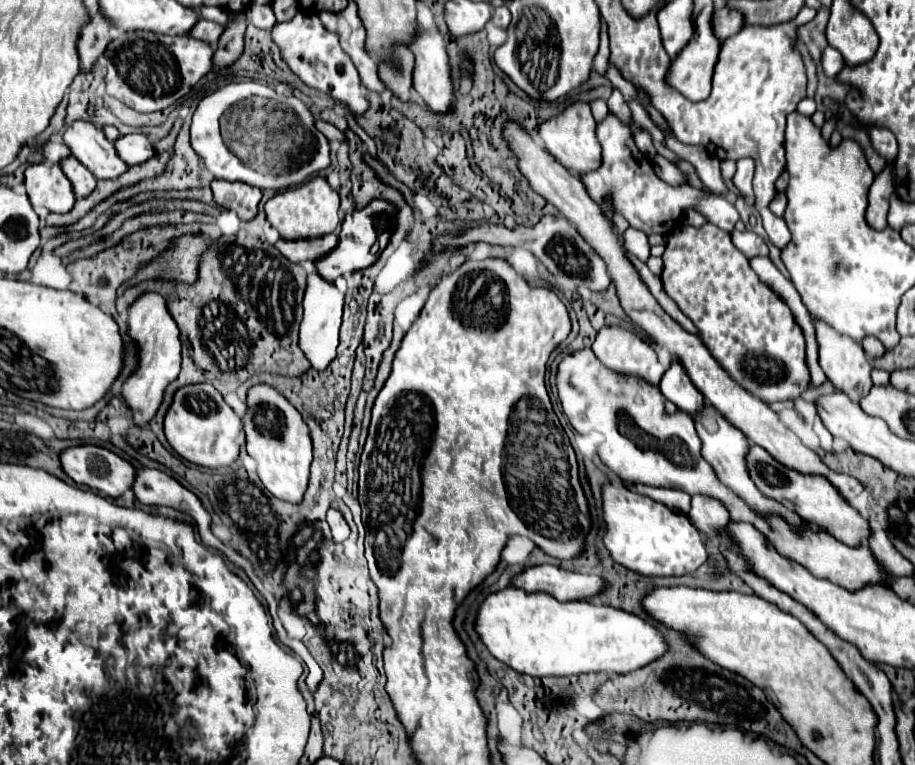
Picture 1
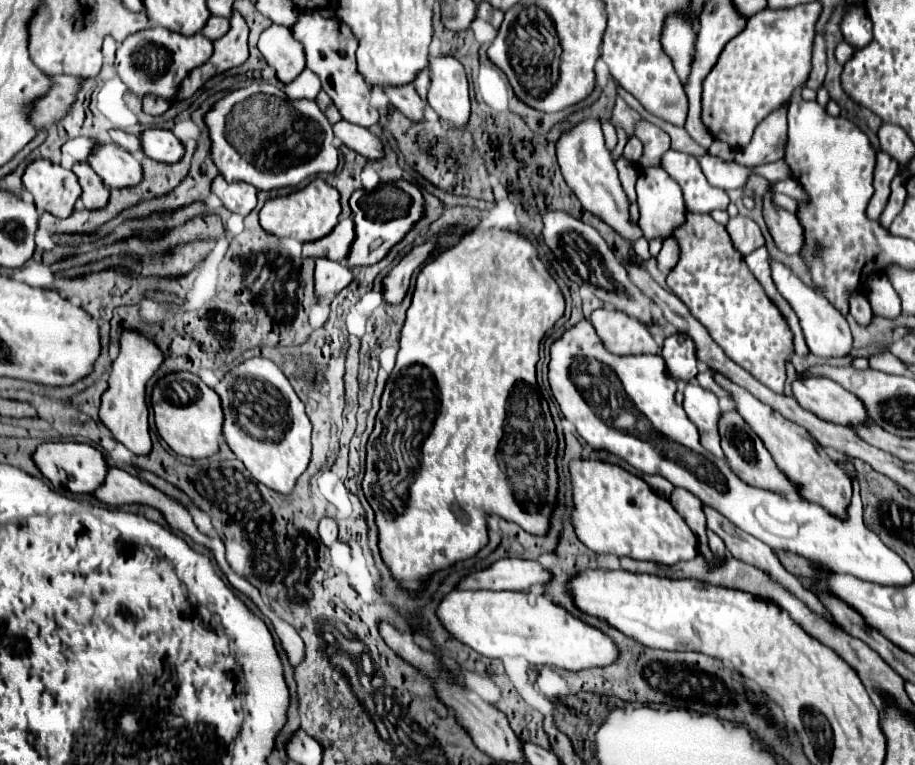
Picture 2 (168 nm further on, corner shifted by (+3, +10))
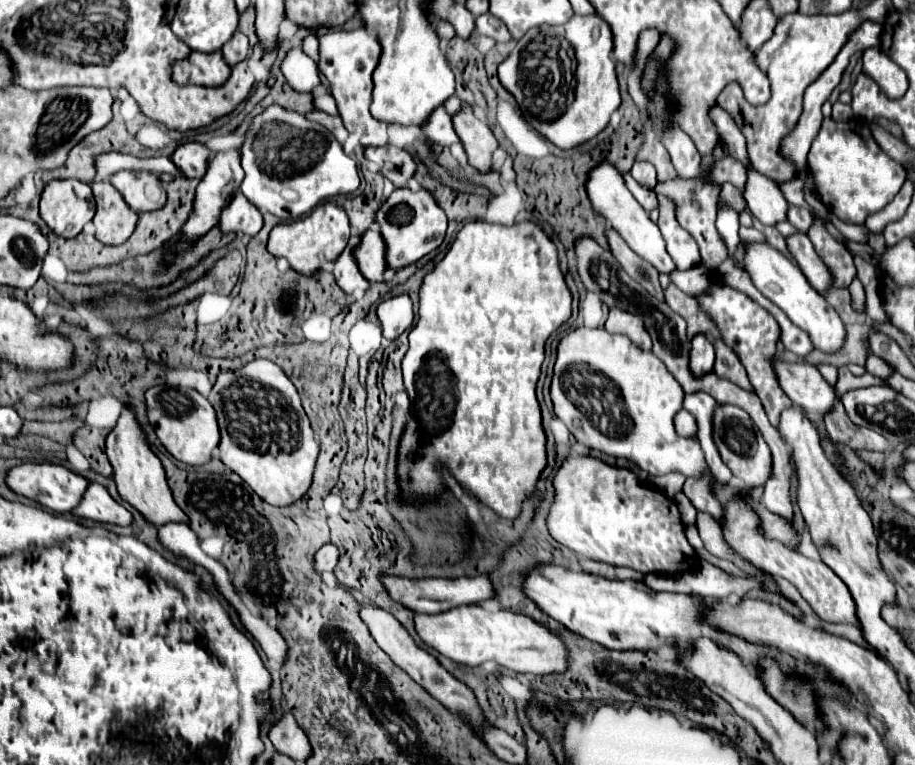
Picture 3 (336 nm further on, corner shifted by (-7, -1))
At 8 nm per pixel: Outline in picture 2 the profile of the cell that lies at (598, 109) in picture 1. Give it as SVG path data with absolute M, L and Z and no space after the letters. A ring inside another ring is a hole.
M601 120L600 123L607 149L612 152L618 142L616 130L609 120Z

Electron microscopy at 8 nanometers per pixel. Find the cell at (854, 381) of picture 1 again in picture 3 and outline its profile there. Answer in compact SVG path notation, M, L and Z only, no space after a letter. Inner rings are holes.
M745 241L743 263L745 263L745 271L749 273L753 285L769 301L773 301L797 327L807 331L817 349L821 349L825 353L833 353L833 351L841 349L841 345L845 343L843 321L839 319L837 311L825 301L825 297L821 297L815 289L811 289L805 275L793 261L789 261L783 253L773 249L769 243Z

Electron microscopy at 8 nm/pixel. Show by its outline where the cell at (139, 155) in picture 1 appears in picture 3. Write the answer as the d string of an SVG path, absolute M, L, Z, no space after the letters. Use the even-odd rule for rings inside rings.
M185 143L179 145L177 151L173 153L173 163L191 179L201 179L207 171L207 163L211 157L211 149L203 143Z

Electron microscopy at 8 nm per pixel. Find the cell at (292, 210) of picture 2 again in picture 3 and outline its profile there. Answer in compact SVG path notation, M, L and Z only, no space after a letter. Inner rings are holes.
M323 203L311 211L305 219L291 223L279 223L269 235L269 253L289 261L291 269L301 275L315 275L321 269L321 259L335 261L349 241L349 219L347 213L335 203Z

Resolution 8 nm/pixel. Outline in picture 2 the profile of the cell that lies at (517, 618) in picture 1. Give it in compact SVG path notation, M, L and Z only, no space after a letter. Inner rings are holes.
M455 590L447 594L437 610L443 626L463 644L471 646L479 654L487 658L507 658L507 656L523 656L529 664L553 664L565 670L583 670L591 666L609 666L619 656L619 646L613 642L609 634L603 630L583 622L581 618L567 612L563 606L555 604L549 596L537 594L531 596L527 592L511 592L511 590Z

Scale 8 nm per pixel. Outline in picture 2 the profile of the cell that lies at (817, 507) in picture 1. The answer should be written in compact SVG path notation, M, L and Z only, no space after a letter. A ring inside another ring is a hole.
M735 410L725 412L719 420L719 434L721 434L721 448L727 456L727 462L731 466L731 470L747 484L757 486L757 488L765 488L765 490L773 490L773 492L799 492L799 486L795 482L789 482L789 478L777 468L775 460L771 458L771 454L767 452L767 448L763 446L761 438L749 430L749 426L743 422L743 418L739 418L739 414Z

